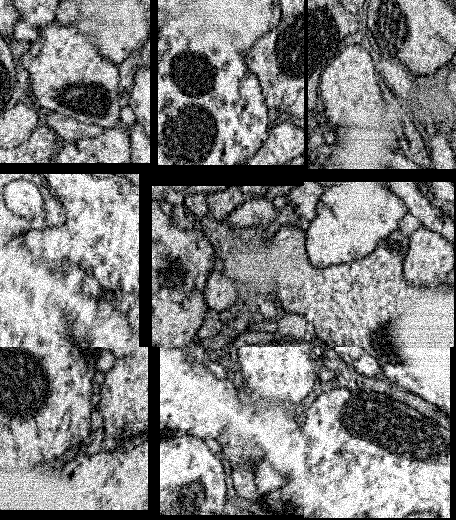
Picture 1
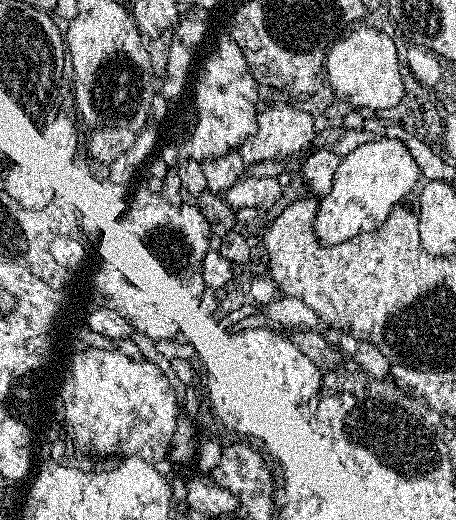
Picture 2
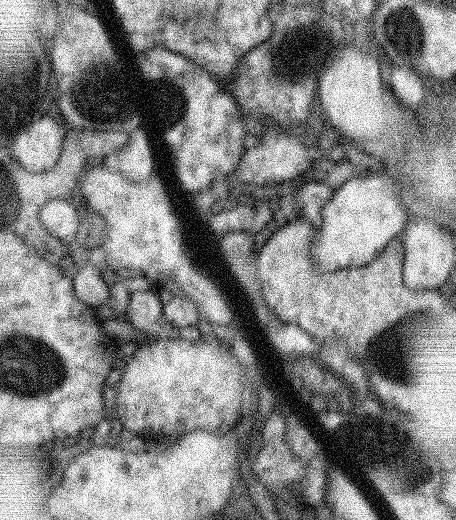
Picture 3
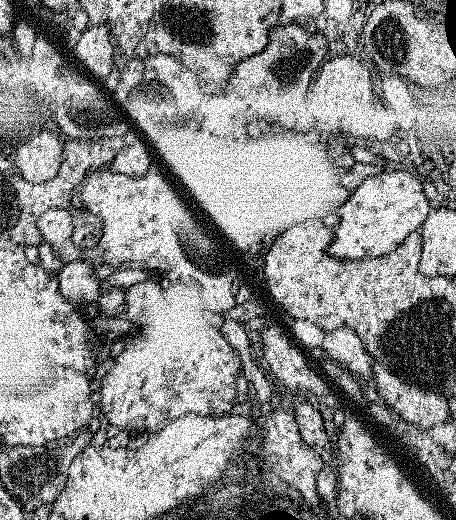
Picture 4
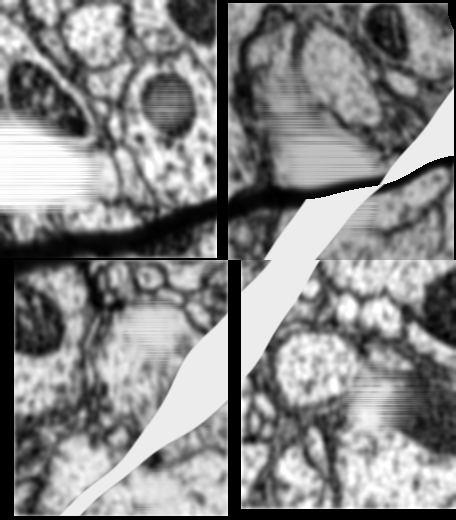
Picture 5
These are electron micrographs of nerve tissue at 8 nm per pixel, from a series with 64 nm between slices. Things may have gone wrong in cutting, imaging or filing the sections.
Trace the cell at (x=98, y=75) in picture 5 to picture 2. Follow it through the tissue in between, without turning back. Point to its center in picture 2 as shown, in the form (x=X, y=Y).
(x=159, y=50)

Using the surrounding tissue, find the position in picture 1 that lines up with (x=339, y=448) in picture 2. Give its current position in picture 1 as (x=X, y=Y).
(x=340, y=439)

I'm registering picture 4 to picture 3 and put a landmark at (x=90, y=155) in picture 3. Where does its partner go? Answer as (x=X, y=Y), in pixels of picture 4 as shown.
(x=89, y=163)

